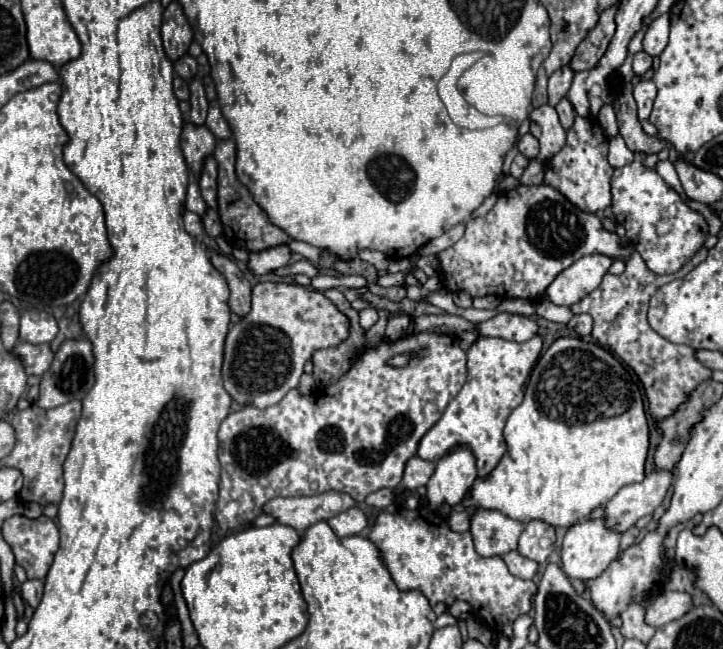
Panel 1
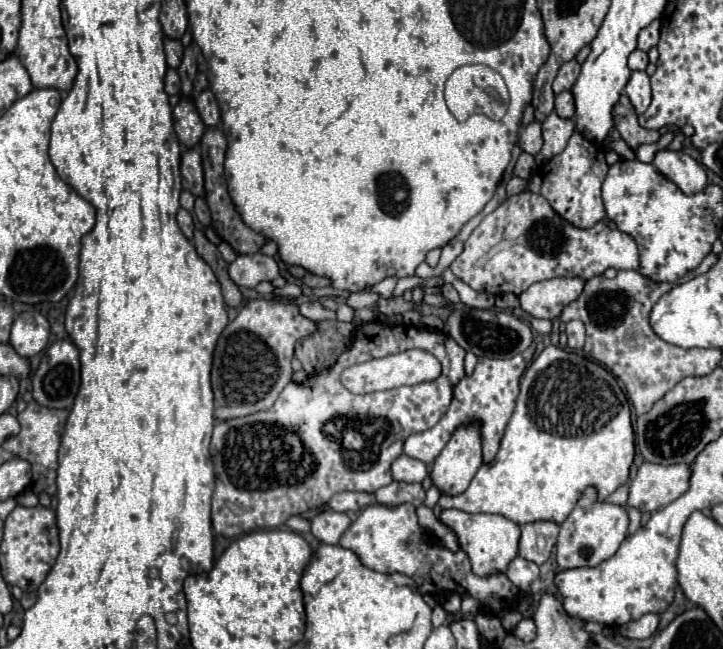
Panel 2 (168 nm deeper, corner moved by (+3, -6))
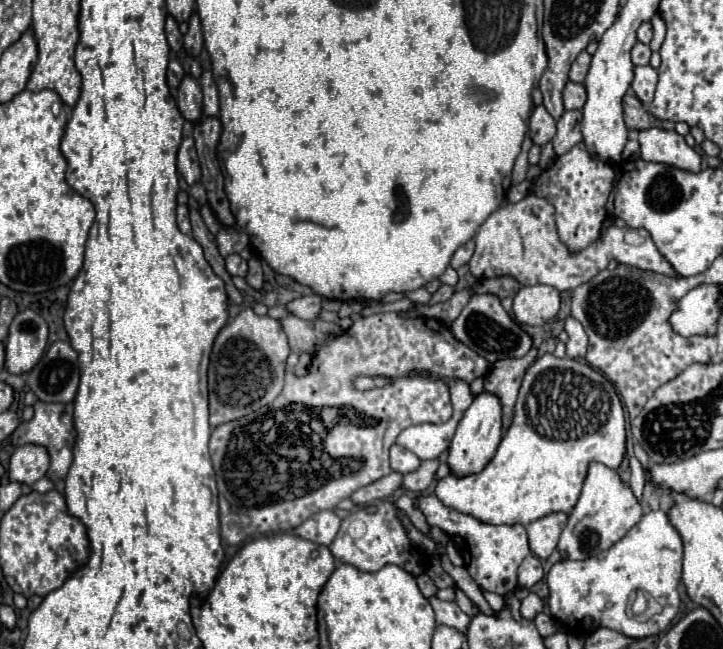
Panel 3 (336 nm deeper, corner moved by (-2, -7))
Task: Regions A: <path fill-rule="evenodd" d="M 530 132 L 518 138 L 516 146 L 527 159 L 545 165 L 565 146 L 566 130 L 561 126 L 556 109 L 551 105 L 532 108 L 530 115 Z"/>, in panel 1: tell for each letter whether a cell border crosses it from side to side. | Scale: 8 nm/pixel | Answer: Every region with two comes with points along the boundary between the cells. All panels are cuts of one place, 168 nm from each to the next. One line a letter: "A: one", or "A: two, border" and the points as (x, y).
A: two, border (529, 132), (539, 143), (538, 152), (534, 157)

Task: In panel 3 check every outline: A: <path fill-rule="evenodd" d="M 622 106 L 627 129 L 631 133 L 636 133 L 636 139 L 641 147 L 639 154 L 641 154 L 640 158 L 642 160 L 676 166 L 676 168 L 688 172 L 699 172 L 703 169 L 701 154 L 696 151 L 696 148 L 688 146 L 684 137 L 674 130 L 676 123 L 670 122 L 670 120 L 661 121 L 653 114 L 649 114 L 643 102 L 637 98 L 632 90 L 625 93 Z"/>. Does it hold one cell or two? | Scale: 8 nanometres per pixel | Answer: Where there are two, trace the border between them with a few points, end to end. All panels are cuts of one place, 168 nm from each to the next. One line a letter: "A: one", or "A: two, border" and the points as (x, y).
A: two, border (673, 129), (652, 126), (640, 129), (636, 133)

